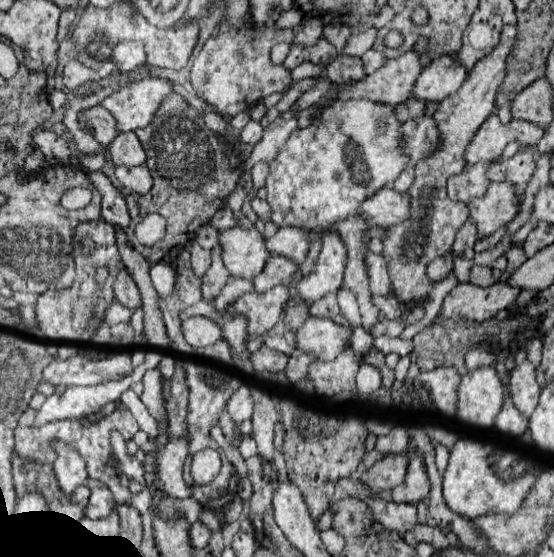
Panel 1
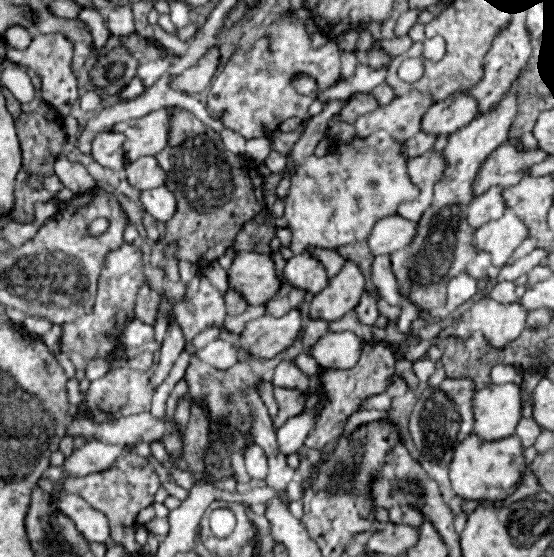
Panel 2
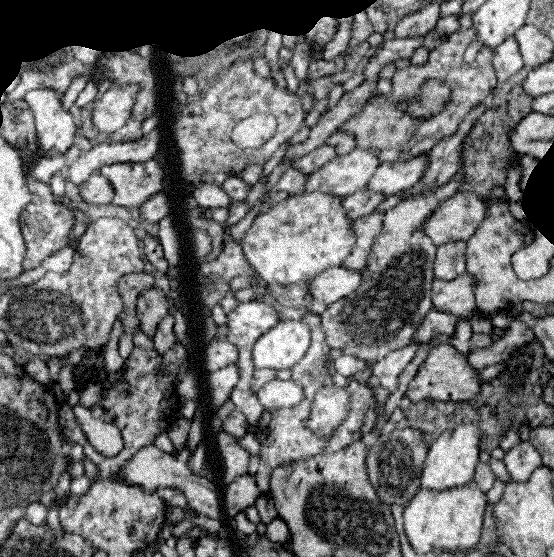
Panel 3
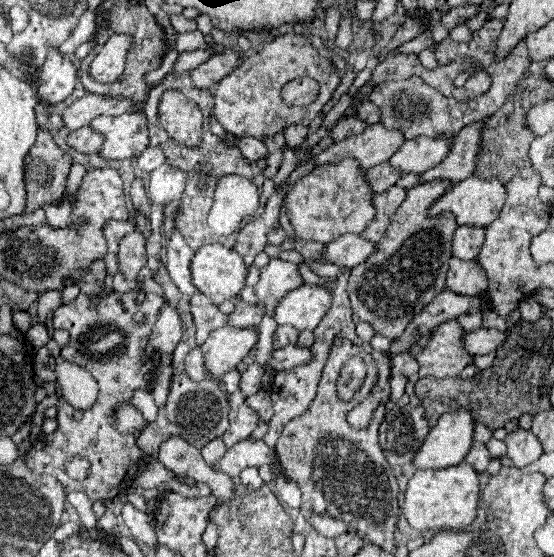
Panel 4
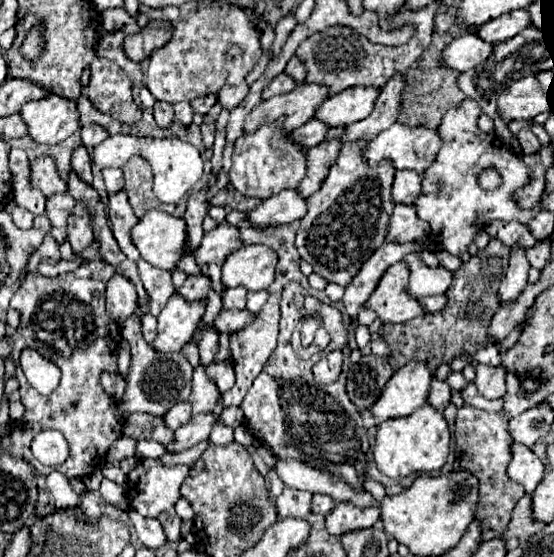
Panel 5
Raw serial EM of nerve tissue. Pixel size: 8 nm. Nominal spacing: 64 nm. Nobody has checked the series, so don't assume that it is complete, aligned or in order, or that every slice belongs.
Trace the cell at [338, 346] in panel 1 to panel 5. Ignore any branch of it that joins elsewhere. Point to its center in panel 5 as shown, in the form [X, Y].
[228, 322]

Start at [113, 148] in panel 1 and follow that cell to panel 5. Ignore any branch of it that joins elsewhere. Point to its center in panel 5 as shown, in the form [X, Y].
[91, 136]

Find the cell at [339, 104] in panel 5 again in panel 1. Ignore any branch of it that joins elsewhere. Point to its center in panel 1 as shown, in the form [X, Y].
[444, 78]

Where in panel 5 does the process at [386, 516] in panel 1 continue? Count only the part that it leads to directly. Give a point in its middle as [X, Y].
[366, 549]

